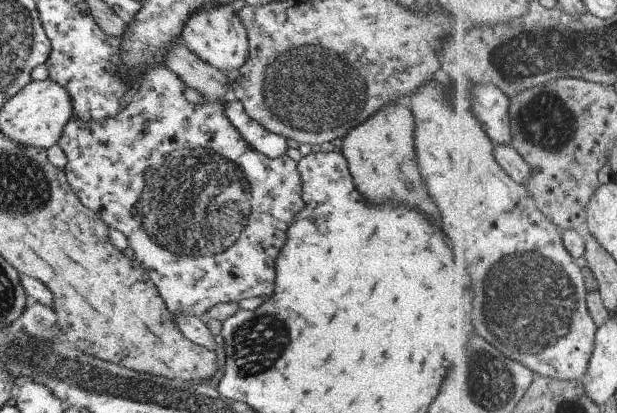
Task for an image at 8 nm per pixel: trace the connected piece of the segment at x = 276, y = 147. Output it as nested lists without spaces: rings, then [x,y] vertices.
[[[234,99],[224,105],[224,115],[231,126],[242,136],[244,142],[267,158],[279,158],[286,153],[285,138],[267,132],[259,123],[252,121],[243,110],[241,103]]]

